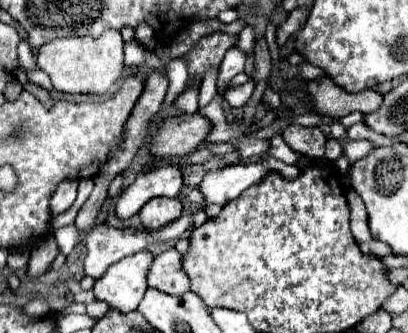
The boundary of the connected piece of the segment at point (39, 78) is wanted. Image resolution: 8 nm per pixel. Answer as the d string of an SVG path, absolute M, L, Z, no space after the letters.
M34 68L34 70L28 70L26 72L26 76L28 76L28 80L30 82L34 82L34 84L40 84L40 86L44 86L46 90L50 90L52 88L52 84L50 84L50 78L40 70L40 68Z

